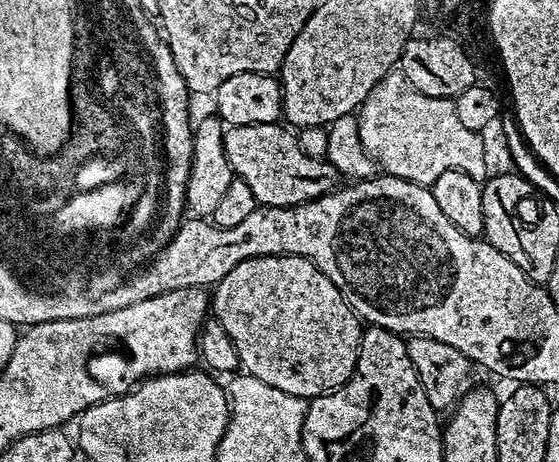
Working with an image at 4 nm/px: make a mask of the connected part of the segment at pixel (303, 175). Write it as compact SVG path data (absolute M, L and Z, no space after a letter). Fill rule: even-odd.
M278 123L234 125L225 129L225 158L235 177L251 189L257 205L287 207L314 201L339 185L339 174L328 159L311 159L299 147L297 133Z

